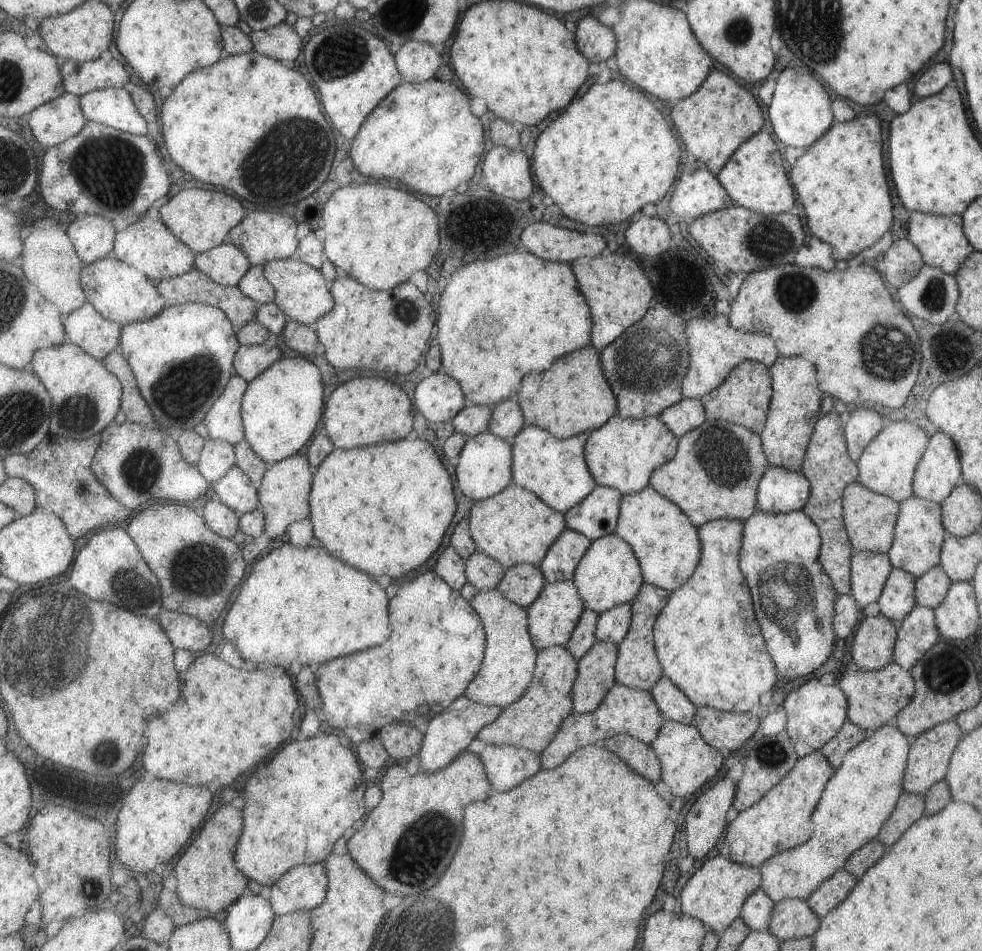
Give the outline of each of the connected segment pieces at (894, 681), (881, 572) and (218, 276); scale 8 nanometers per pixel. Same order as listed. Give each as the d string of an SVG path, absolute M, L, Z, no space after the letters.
M895 662L876 671L845 670L837 679L836 685L846 698L846 718L867 733L873 732L881 725L894 723L896 714L909 704L914 693L910 671L903 670Z
M853 551L850 558L850 595L860 608L876 602L891 569L886 553Z
M231 242L198 253L196 268L206 272L217 284L237 287L253 265L250 256Z

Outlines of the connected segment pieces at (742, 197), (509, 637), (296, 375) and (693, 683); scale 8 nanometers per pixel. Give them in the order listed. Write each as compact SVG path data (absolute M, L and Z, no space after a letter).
M760 130L750 136L716 174L717 180L738 207L761 214L787 213L795 204L796 194L783 169L783 155L777 150L769 132Z
M499 588L478 591L470 601L486 626L486 659L466 695L475 702L507 708L529 690L538 666L539 650L530 633L528 608L509 600Z
M287 357L272 364L262 375L252 380L242 404L242 417L246 426L246 439L251 443L253 450L266 463L281 462L297 452L313 438L318 430L325 410L325 382L321 376L321 368L307 358Z
M715 519L711 522L696 527L699 542L701 545L700 557L693 574L677 589L670 593L667 604L659 611L654 622L654 649L656 657L660 662L662 674L665 675L679 690L696 706L696 707L713 707L720 711L730 713L744 713L751 710L753 706L761 706L759 698L761 694L765 694L773 688L778 676L771 658L767 656L757 620L755 620L755 612L753 612L753 604L751 604L751 596L749 596L749 588L745 582L745 577L740 571L738 565L738 556L742 541L742 530L744 523L735 519Z

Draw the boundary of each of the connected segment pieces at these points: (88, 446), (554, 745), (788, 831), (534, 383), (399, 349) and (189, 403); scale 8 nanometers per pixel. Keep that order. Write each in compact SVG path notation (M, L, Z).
M50 433L34 451L5 460L10 477L28 480L35 487L37 510L43 509L66 521L75 539L117 525L131 516L131 509L123 506L94 473L94 458L103 439L102 433L82 441L67 440Z
M616 682L593 712L575 712L566 720L557 738L541 754L543 768L557 768L579 748L600 744L613 735L629 735L649 745L655 740L663 719L654 697L648 691L632 689Z
M819 751L798 758L793 768L773 788L746 811L738 812L726 825L724 844L729 849L728 859L740 865L758 867L778 852L807 842L812 831L811 813L818 803L825 783L835 771Z
M592 345L558 358L549 370L541 374L535 372L527 376L527 380L523 379L522 391L517 396L526 416L527 426L531 424L547 429L560 439L568 439L603 426L613 417L618 407L618 402L615 402L616 396L611 392L610 383L605 382L605 376L602 366L599 366L599 351Z
M342 273L331 290L336 305L316 322L316 331L326 360L335 368L369 368L385 376L404 375L413 372L431 350L431 340L438 334L438 316L418 285L409 281L378 291Z
M205 303L170 305L159 316L122 327L121 352L133 367L139 388L157 422L167 429L188 431L205 422L227 385L237 374L234 362L241 348L237 329L223 309Z

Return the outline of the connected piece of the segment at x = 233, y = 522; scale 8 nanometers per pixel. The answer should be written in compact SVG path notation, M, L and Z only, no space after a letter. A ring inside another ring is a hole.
M217 497L211 498L200 512L210 528L221 536L232 539L240 530L241 514Z

